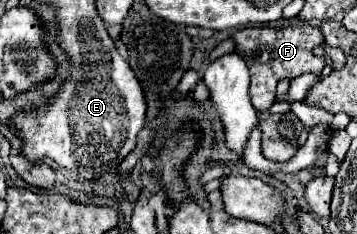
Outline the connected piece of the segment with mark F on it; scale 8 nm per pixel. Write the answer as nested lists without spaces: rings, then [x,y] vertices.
[[[243,28],[233,34],[235,50],[245,56],[251,72],[251,100],[257,110],[267,110],[275,102],[275,86],[281,78],[297,78],[305,72],[321,72],[323,58],[311,54],[311,48],[323,44],[319,28]]]

